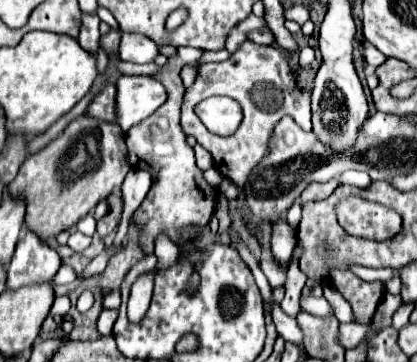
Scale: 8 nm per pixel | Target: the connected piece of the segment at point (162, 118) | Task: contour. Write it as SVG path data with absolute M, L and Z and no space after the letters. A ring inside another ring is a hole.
M176 48L176 56L168 58L164 66L154 74L168 92L168 100L144 122L126 132L128 160L134 168L148 170L152 174L152 188L140 208L134 212L132 222L140 232L142 254L148 256L154 252L154 240L160 234L166 234L178 248L184 248L194 240L194 228L202 228L210 222L218 190L204 180L204 172L196 166L194 150L186 144L186 134L180 126L180 106L184 96L184 84L180 80L180 68L188 62L196 62L202 56L202 50L196 48Z

